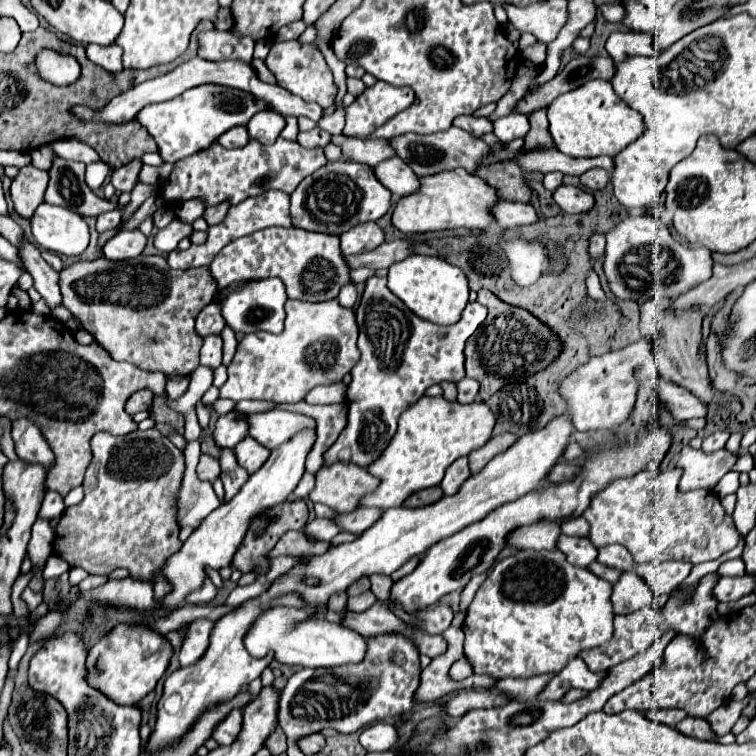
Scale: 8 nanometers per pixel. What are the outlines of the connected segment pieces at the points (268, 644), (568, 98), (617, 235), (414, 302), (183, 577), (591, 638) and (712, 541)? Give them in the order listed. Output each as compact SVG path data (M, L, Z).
M275 606L251 624L245 634L245 648L253 658L265 658L273 652L273 660L289 666L309 666L309 668L331 668L351 662L361 662L365 656L365 640L349 628L331 624L319 616L309 616L305 610Z
M607 80L587 82L567 94L557 96L547 106L549 134L559 152L571 158L595 158L595 156L615 156L641 136L643 124L641 114L637 114L625 100L621 100Z
M645 214L637 218L629 216L607 232L607 252L603 268L611 292L617 298L627 300L649 300L657 296L677 298L711 276L713 260L707 248L685 248L677 244L671 238L669 228L659 218Z
M413 254L407 260L393 264L389 268L387 278L389 278L387 288L419 318L439 326L451 326L461 320L461 312L467 306L467 298L469 298L467 276L463 274L461 268L451 266L435 256Z
M305 428L305 430L297 432L291 440L287 440L285 444L273 448L267 462L255 474L251 474L247 478L247 482L241 486L239 494L231 502L221 504L221 508L217 508L217 512L211 512L209 520L205 520L205 524L201 524L201 528L189 536L189 540L183 544L183 548L167 560L161 574L173 584L173 592L165 598L165 604L169 604L169 606L183 604L185 596L203 584L205 566L211 566L217 570L223 566L231 566L233 552L237 550L237 544L241 544L241 540L245 536L245 528L249 526L249 520L253 520L253 516L257 516L259 512L285 502L287 496L299 484L299 480L305 472L305 458L313 448L315 438L317 438L315 430Z
M517 550L517 554L511 554L511 556L503 558L503 560L499 560L489 570L487 580L479 586L473 602L467 608L467 616L465 616L465 622L461 626L461 630L465 632L465 656L469 658L475 674L487 674L487 676L493 676L497 680L501 680L505 676L535 676L535 674L541 674L541 672L559 672L581 650L597 648L597 646L609 642L609 636L613 634L613 606L609 604L609 592L611 592L611 584L609 582L601 580L599 576L589 572L587 568L579 568L579 566L569 564L565 560L565 556L561 556L561 552L557 552L557 550L545 550L545 552Z
M677 468L671 470L643 470L633 478L615 480L605 490L601 490L593 500L591 506L585 510L583 518L589 522L589 540L593 546L601 548L607 544L621 544L625 546L635 562L649 562L649 560L683 560L689 564L701 564L707 560L715 560L721 554L733 550L741 536L733 528L731 516L723 510L719 498L711 490L689 490L681 492L677 488L681 472Z

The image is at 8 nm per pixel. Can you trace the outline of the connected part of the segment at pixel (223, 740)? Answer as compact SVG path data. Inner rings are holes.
M233 710L213 732L213 738L221 744L221 746L229 746L237 740L237 734L241 732L241 724L243 724L243 714L241 710Z

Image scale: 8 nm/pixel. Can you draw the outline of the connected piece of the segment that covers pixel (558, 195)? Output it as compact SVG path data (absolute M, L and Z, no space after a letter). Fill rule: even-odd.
M559 186L553 192L553 200L567 214L581 214L593 208L593 194L585 192L579 186Z

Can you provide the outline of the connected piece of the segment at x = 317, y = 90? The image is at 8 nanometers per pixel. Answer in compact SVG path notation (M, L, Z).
M275 40L265 58L265 66L275 74L275 80L279 86L303 98L305 102L317 102L321 108L329 108L335 102L337 86L333 82L333 74L315 44L303 44L299 40L291 40L291 42Z

